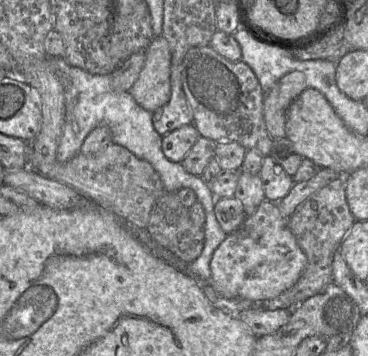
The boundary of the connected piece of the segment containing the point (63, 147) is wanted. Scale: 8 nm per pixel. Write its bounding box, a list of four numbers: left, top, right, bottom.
[57,68,227,281]

